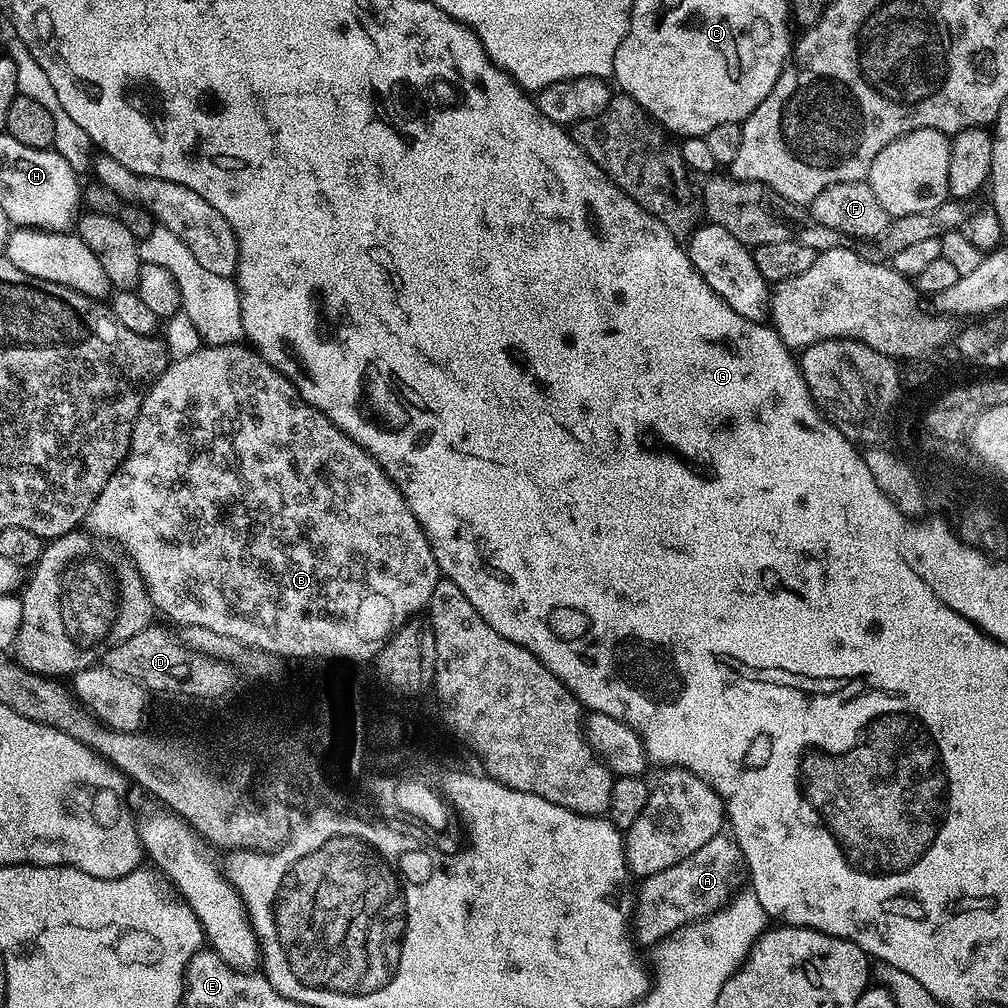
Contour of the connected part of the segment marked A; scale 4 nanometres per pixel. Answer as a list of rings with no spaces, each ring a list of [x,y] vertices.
[[[721,834],[710,838],[702,850],[694,850],[690,858],[682,858],[682,862],[670,866],[670,870],[658,870],[658,874],[643,877],[634,896],[635,939],[641,945],[656,946],[671,932],[695,924],[698,920],[707,920],[732,900],[732,887],[739,872],[741,875],[740,847],[731,835]]]

